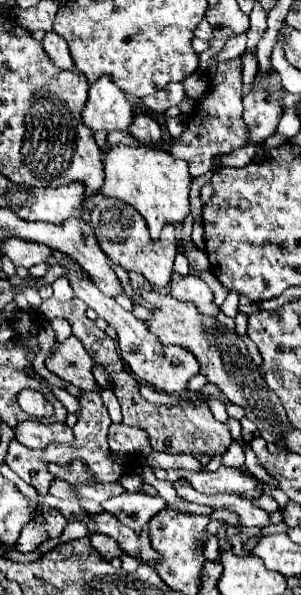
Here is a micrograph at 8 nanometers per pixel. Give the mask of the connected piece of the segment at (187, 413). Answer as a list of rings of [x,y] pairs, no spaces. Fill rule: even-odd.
[[[46,299],[40,305],[40,313],[46,319],[48,317],[52,319],[56,315],[62,315],[62,317],[70,319],[72,333],[80,339],[80,343],[90,353],[90,357],[106,369],[110,381],[114,383],[114,395],[122,405],[122,423],[146,431],[154,451],[164,451],[164,453],[172,453],[172,455],[186,453],[186,455],[192,455],[198,461],[206,455],[208,457],[224,455],[228,451],[228,447],[232,443],[232,435],[228,431],[228,425],[214,419],[214,415],[212,415],[206,401],[194,401],[194,403],[192,401],[180,401],[176,405],[154,405],[154,403],[150,403],[142,397],[140,381],[136,377],[132,377],[132,373],[122,363],[122,359],[118,355],[118,349],[114,345],[114,339],[110,339],[102,329],[96,327],[94,321],[90,321],[86,317],[86,305],[82,301],[70,299],[66,303],[58,303],[56,299]]]

